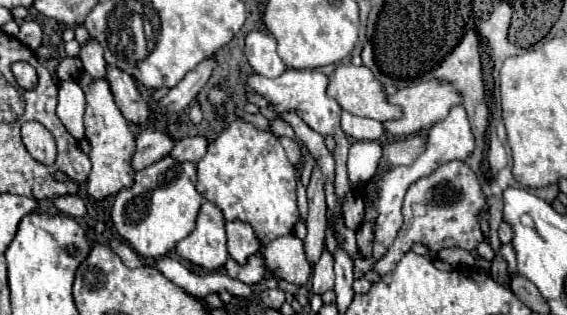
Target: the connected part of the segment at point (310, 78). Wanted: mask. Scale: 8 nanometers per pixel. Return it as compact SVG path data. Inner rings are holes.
M287 68L279 78L263 78L255 72L247 72L245 74L245 82L251 90L255 90L259 96L263 96L267 102L269 102L269 108L277 114L281 112L297 112L297 116L309 126L313 128L315 132L319 132L321 136L335 136L337 140L337 148L333 152L335 156L335 196L337 196L337 202L343 204L343 200L353 192L351 184L349 184L349 176L347 176L347 150L349 150L349 140L347 136L343 134L341 126L339 126L339 116L341 116L341 106L329 98L325 94L325 88L327 88L327 76L317 72L317 70L293 70L293 68Z

